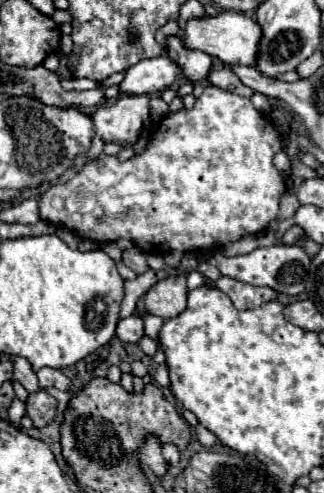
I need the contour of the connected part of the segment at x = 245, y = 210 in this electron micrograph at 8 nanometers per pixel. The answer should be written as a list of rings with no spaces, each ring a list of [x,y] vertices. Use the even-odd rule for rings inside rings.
[[[206,86],[192,108],[168,112],[158,126],[160,128],[156,128],[152,140],[140,154],[128,160],[106,154],[86,160],[72,180],[40,194],[40,218],[48,224],[70,228],[78,236],[100,244],[126,238],[146,254],[220,248],[248,234],[262,232],[266,224],[276,218],[286,186],[272,166],[272,158],[282,150],[282,132],[252,106],[250,98]]]

